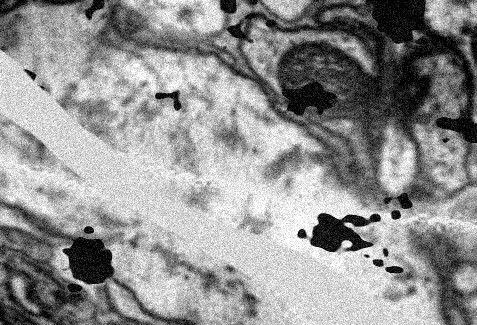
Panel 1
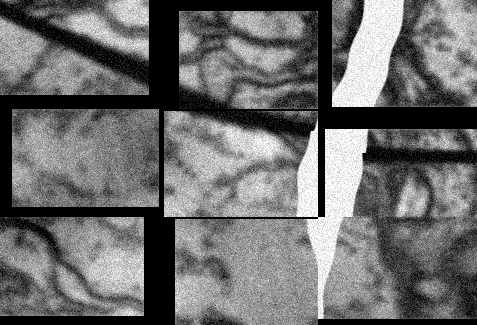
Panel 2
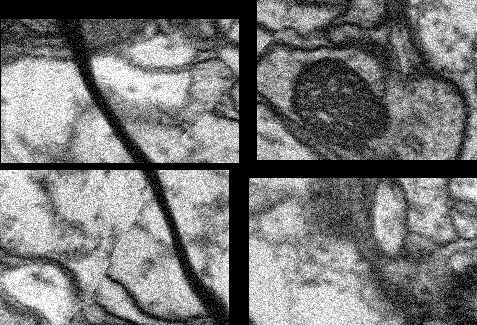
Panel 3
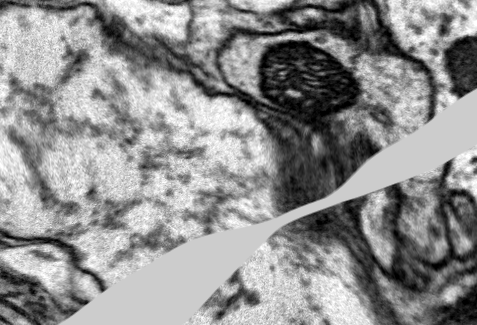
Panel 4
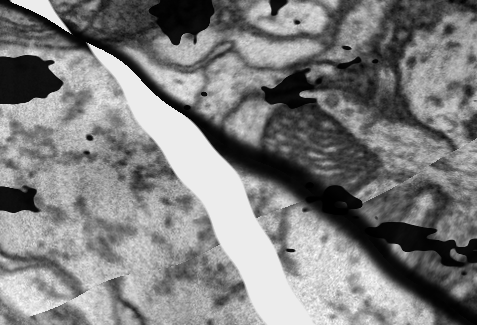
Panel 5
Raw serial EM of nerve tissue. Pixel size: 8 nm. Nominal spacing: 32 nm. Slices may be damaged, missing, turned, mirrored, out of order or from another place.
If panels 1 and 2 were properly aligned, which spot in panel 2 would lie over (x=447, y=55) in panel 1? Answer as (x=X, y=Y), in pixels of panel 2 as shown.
(x=451, y=135)

